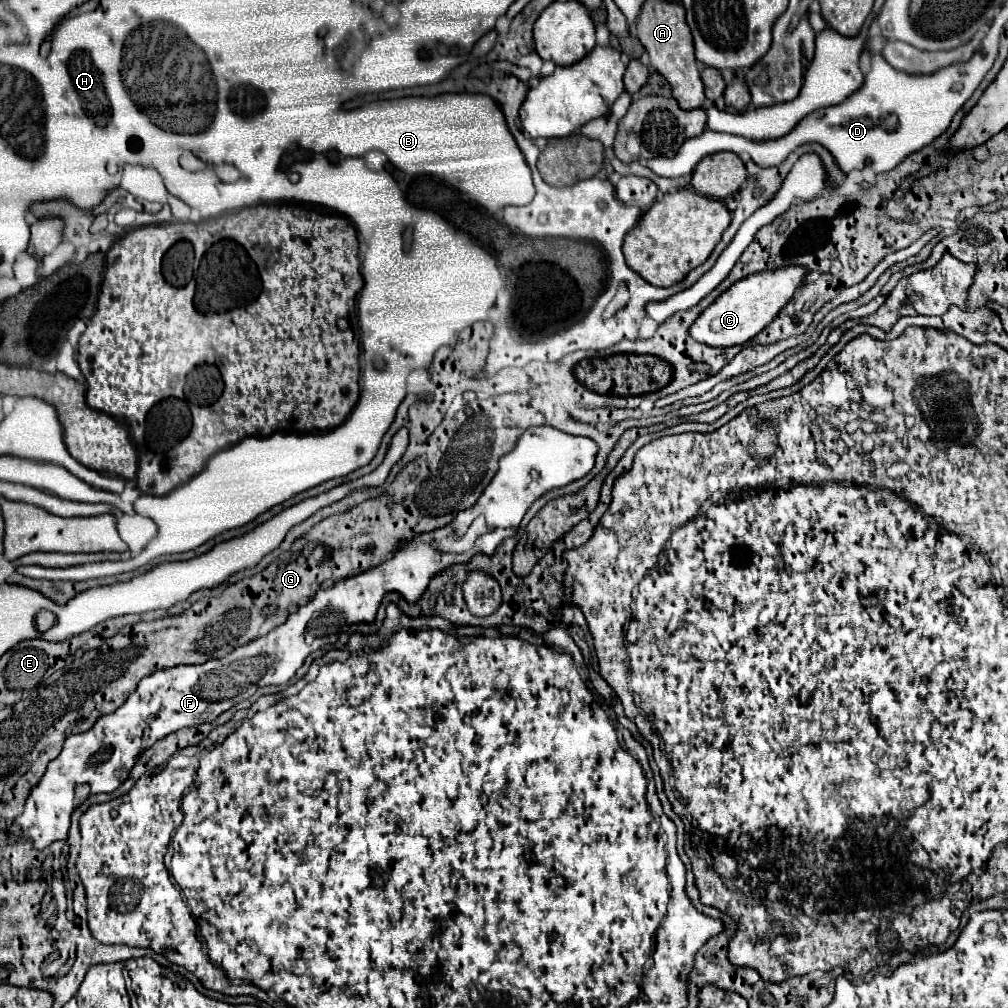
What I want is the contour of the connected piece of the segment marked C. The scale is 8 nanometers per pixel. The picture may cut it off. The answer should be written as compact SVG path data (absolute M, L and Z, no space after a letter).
M787 266L775 272L757 272L739 280L735 286L725 290L689 328L689 336L701 344L723 348L745 344L755 334L759 334L777 314L779 310L791 300L793 292L801 286L805 276L805 268Z

